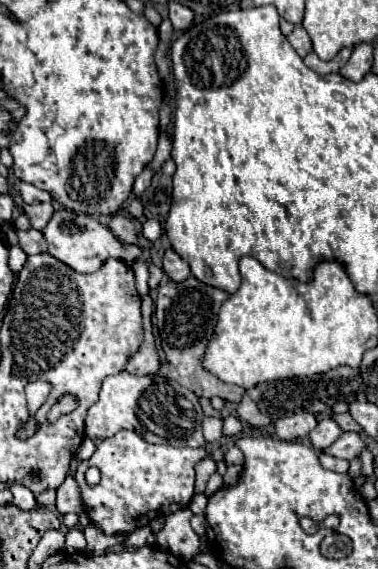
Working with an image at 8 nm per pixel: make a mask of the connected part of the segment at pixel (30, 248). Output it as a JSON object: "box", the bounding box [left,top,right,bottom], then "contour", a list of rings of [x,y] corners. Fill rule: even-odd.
{"box":[17,229,47,255],"contour":[[[27,229],[27,231],[17,231],[19,237],[19,245],[27,255],[35,255],[35,253],[43,253],[47,249],[47,241],[43,237],[41,231],[37,229]]]}

